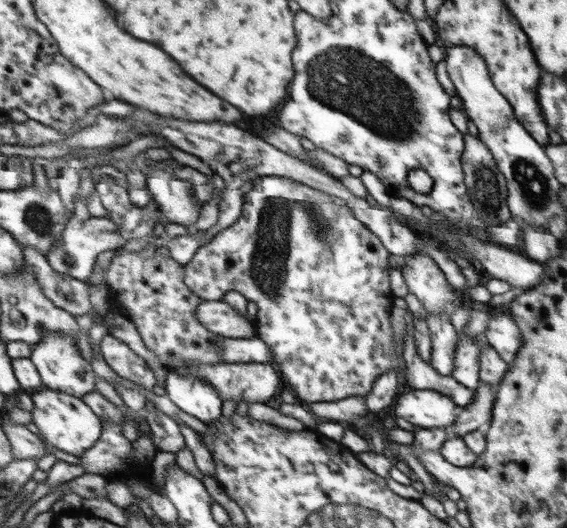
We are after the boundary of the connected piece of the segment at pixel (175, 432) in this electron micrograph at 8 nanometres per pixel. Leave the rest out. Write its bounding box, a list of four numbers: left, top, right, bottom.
[144,409,187,455]

